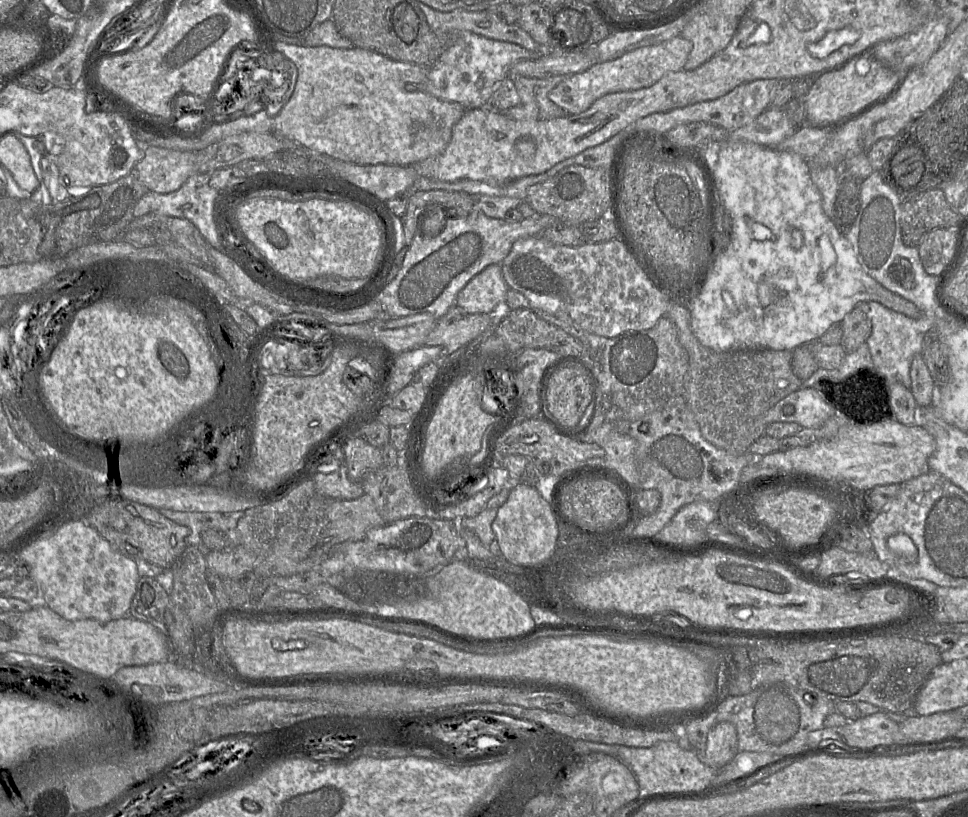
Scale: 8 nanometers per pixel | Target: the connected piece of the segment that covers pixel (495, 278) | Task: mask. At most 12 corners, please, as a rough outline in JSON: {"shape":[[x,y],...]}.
{"shape":[[500,264],[487,266],[460,291],[456,305],[494,315],[510,288]]}

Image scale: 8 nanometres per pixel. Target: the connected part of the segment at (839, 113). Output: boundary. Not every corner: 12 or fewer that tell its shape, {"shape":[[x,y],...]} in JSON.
{"shape":[[861,58],[827,73],[803,99],[807,124],[840,120],[896,90]]}

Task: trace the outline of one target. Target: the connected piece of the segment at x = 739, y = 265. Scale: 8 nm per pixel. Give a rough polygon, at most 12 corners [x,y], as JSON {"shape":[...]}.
{"shape":[[721,144],[732,237],[691,329],[793,351],[861,302],[921,311],[864,271],[808,160]]}

